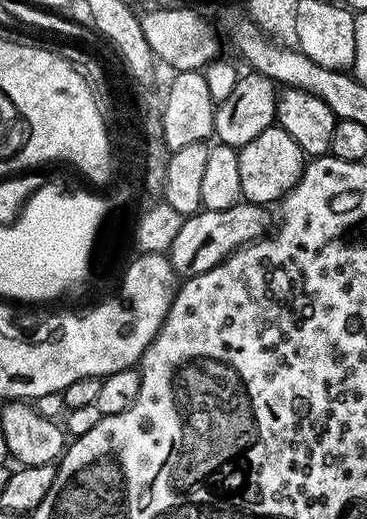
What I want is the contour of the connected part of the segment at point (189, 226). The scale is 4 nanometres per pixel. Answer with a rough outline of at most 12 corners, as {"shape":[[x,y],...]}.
{"shape":[[267,206],[187,216],[167,252],[184,279],[214,269],[232,251],[263,239]]}

